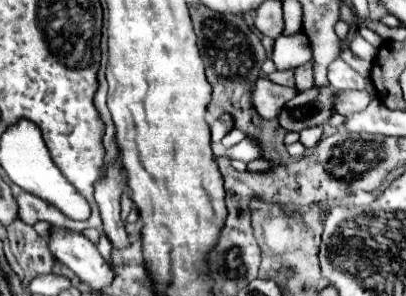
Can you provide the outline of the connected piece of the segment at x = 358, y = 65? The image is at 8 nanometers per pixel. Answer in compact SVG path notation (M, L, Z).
M346 49L346 51L342 51L340 53L340 57L354 69L354 71L358 71L358 73L362 73L364 77L370 77L370 63L368 61L364 61L364 59L360 59L360 57L356 57L350 49Z

